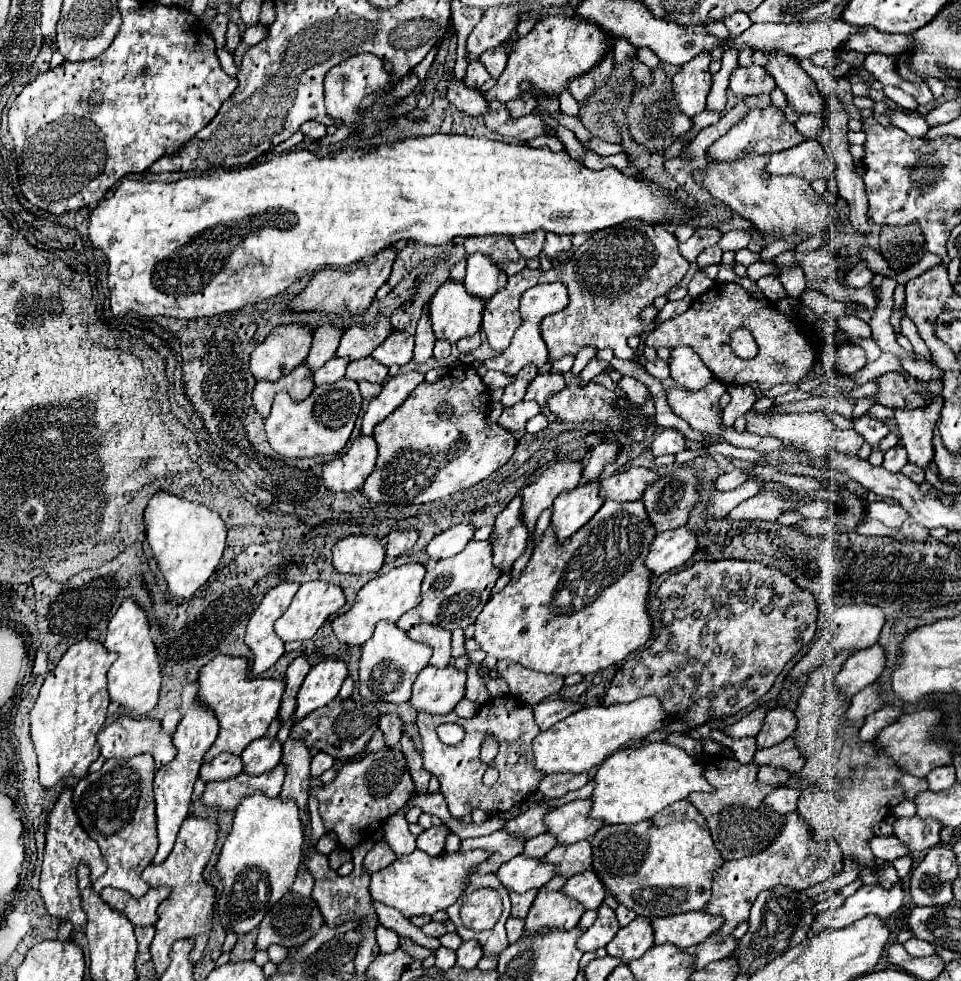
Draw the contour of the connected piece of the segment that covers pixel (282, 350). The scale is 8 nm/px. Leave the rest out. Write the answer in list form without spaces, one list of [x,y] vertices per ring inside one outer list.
[[[300,324],[276,326],[252,352],[250,372],[256,380],[278,380],[306,360],[312,344],[312,330]]]

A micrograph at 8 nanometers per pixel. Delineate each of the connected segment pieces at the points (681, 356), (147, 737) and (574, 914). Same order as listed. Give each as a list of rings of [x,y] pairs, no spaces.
[[[676,346],[670,352],[670,376],[674,382],[692,392],[704,388],[714,378],[702,364],[700,356],[688,346]]]
[[[120,714],[112,724],[108,724],[98,734],[98,744],[104,758],[132,758],[142,752],[150,752],[156,760],[156,768],[162,768],[164,764],[172,762],[176,756],[176,748],[172,744],[170,734],[166,734],[162,724],[152,718],[132,718],[132,716]]]
[[[540,890],[526,916],[524,934],[542,932],[546,928],[574,928],[580,922],[584,910],[586,908],[578,900],[572,900],[562,890]]]

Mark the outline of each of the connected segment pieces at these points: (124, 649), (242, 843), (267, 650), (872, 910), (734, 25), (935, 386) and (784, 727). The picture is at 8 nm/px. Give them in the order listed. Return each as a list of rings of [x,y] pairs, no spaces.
[[[126,598],[116,610],[114,618],[108,624],[108,634],[104,640],[110,652],[118,654],[118,660],[108,670],[108,692],[112,702],[118,702],[136,714],[148,714],[156,702],[160,692],[160,662],[156,654],[156,646],[150,638],[150,624],[146,612],[136,604],[134,598]]]
[[[254,792],[252,796],[246,796],[240,802],[240,806],[236,808],[232,832],[226,838],[222,854],[214,868],[214,872],[224,882],[224,892],[218,902],[218,914],[226,930],[234,930],[236,934],[250,932],[262,922],[264,914],[292,888],[292,882],[296,878],[296,872],[302,860],[302,842],[304,842],[302,820],[294,800],[282,800],[280,796],[268,798],[264,792]]]
[[[282,582],[270,588],[258,610],[252,614],[246,630],[246,644],[254,652],[254,674],[266,672],[284,654],[284,642],[278,640],[274,622],[286,612],[298,588],[298,582]]]
[[[902,880],[896,882],[890,890],[882,888],[880,884],[876,886],[862,886],[856,890],[854,896],[846,898],[844,906],[818,914],[812,932],[822,932],[824,928],[830,926],[846,926],[846,922],[856,922],[868,914],[876,914],[882,920],[890,918],[904,902],[904,890],[902,890]]]
[[[738,12],[738,14],[732,14],[732,16],[728,16],[726,20],[724,20],[724,24],[726,24],[726,28],[730,30],[730,36],[728,36],[728,40],[732,40],[734,36],[738,36],[738,34],[742,34],[752,22],[750,22],[750,18],[748,18],[748,14],[744,12]]]
[[[938,380],[928,381],[929,391],[935,394],[934,403],[928,408],[916,408],[916,410],[894,410],[894,418],[898,422],[898,430],[902,436],[902,446],[908,452],[908,460],[912,464],[918,464],[920,468],[926,468],[934,458],[932,448],[932,430],[936,420],[940,418],[943,407],[941,396],[943,383]]]
[[[778,706],[778,708],[770,710],[766,714],[760,734],[756,736],[758,748],[770,748],[770,746],[786,740],[796,730],[796,724],[798,724],[798,720],[796,720],[794,712],[788,710],[786,706]]]

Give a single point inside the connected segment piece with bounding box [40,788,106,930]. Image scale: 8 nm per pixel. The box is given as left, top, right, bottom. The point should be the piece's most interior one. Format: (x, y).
(67, 844)

